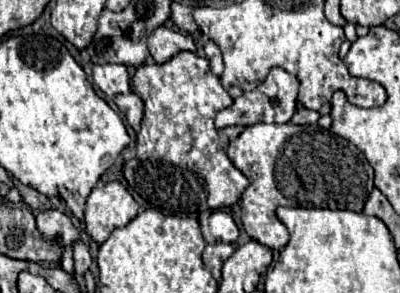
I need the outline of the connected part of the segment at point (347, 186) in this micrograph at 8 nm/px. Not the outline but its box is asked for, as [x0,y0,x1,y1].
[228,124,374,250]

